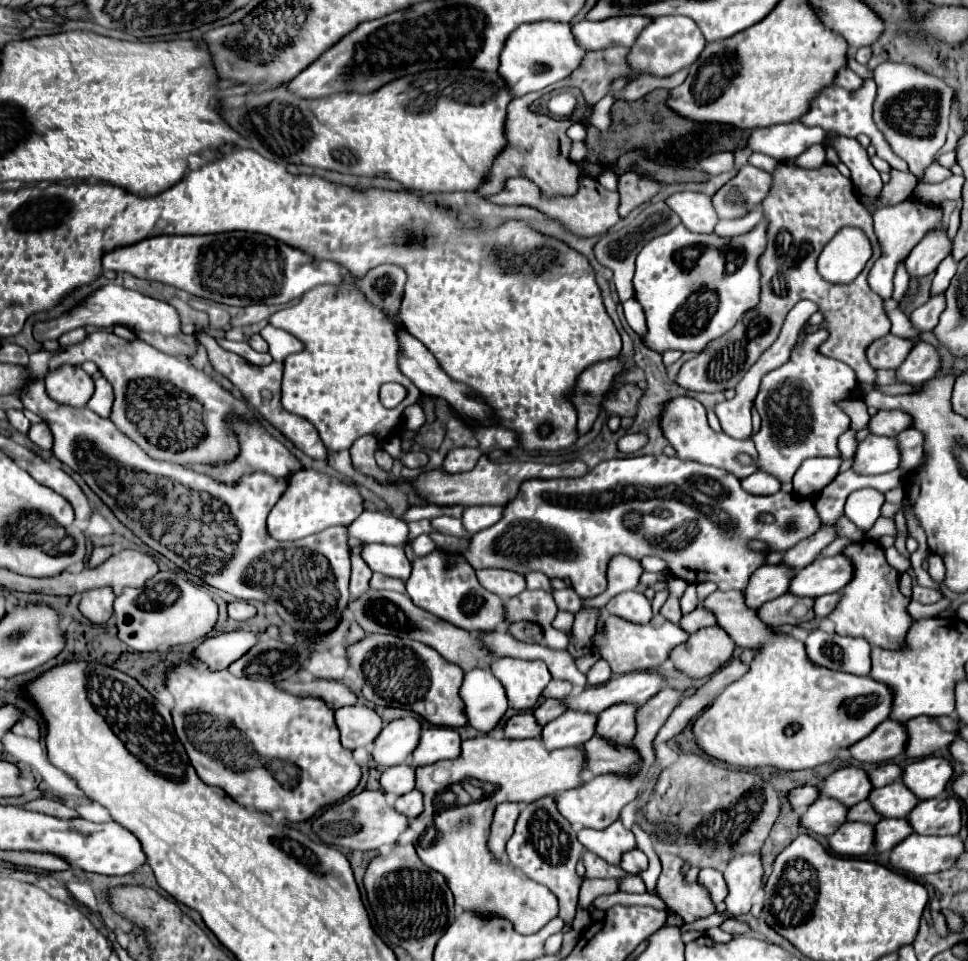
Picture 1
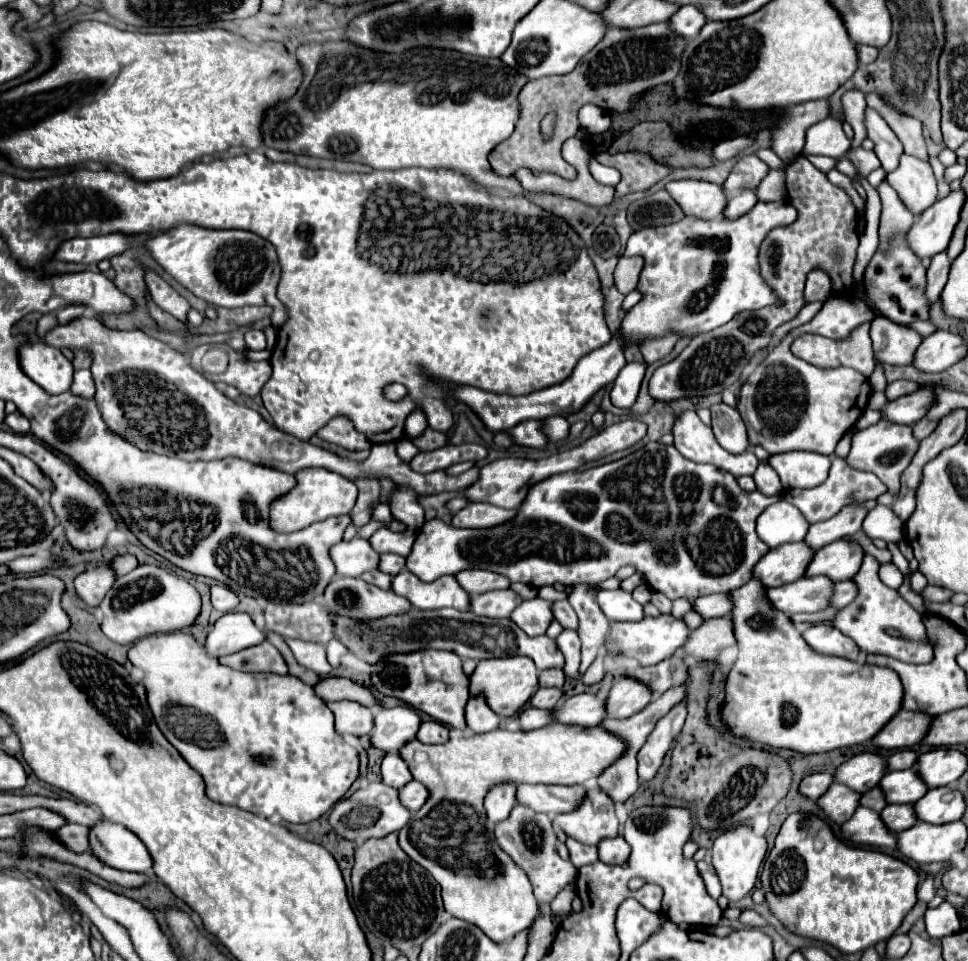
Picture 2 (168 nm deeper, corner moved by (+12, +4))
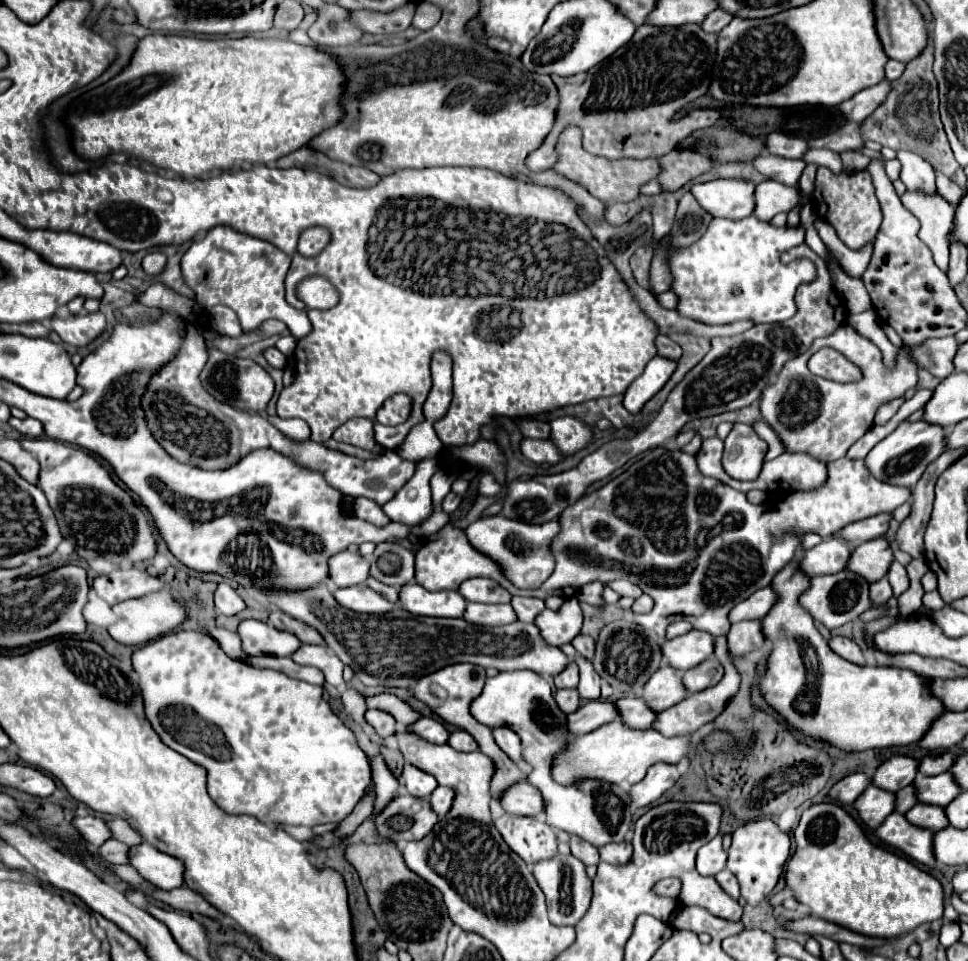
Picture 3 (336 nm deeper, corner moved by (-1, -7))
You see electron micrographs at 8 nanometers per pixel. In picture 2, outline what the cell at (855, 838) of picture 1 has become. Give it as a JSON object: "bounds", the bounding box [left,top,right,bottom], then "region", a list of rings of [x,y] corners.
{"bounds":[842,806,896,848],"region":[[[860,806],[856,814],[842,824],[842,836],[852,844],[896,848],[896,834],[886,828],[878,812],[864,806]]]}

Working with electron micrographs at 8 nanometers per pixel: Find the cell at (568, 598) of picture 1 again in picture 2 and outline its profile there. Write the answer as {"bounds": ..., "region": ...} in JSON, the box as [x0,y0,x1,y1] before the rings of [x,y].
{"bounds":[554,600,578,630],"region":[[[568,600],[554,602],[554,616],[562,624],[562,628],[566,628],[566,630],[578,630],[578,616],[572,610],[572,606],[568,604]]]}

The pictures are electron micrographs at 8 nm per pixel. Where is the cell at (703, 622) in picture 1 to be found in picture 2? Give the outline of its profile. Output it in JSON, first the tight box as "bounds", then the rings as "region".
{"bounds":[694,594,732,618],"region":[[[710,594],[710,596],[702,596],[696,600],[694,610],[702,616],[702,618],[716,618],[716,616],[726,616],[732,608],[732,600],[730,594]]]}

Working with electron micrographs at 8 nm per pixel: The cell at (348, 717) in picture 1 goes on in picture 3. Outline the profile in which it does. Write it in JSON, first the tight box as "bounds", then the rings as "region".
{"bounds":[365,709,395,737],"region":[[[369,709],[365,711],[365,721],[375,729],[377,735],[381,737],[389,737],[395,733],[395,719],[391,719],[391,715],[387,715],[385,711],[377,711],[377,709]]]}

